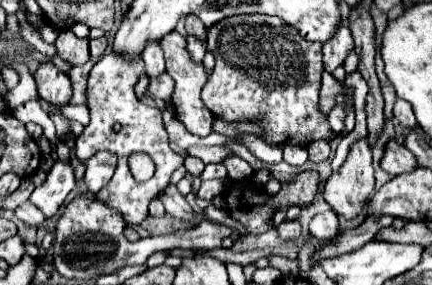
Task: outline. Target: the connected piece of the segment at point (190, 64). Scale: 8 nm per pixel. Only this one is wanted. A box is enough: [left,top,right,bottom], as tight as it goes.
[161,31,215,137]

